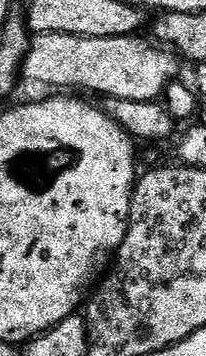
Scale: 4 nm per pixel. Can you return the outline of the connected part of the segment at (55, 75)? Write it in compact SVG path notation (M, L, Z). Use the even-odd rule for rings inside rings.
M46 33L32 35L32 44L24 58L22 75L44 87L81 87L97 91L100 97L150 103L159 100L170 84L177 82L182 66L175 51L136 35L118 37L82 37Z

